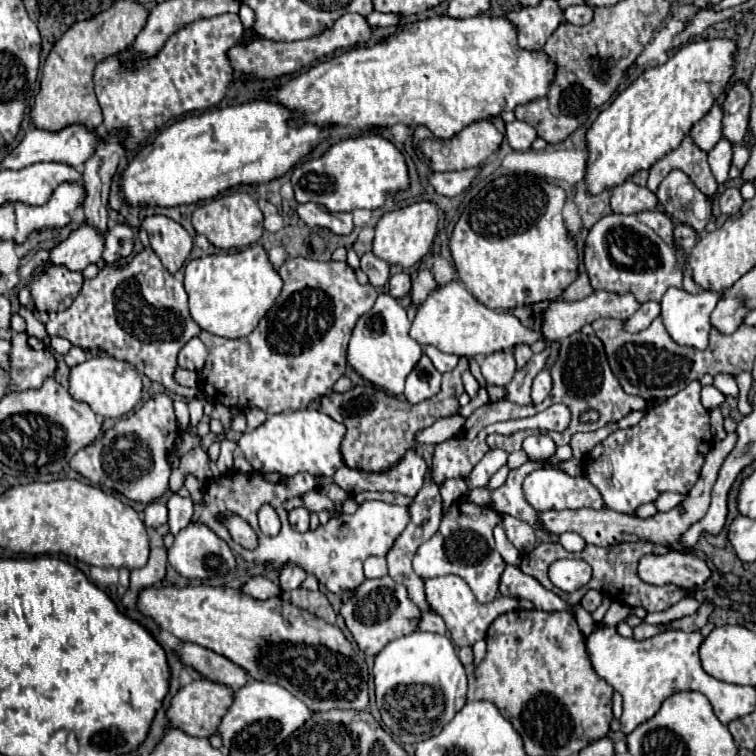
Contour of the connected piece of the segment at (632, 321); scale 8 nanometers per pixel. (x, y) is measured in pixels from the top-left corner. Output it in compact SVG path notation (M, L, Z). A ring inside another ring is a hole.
M648 301L648 303L640 305L640 309L632 317L628 317L624 321L624 329L630 333L638 333L638 331L646 329L658 315L660 315L660 303Z

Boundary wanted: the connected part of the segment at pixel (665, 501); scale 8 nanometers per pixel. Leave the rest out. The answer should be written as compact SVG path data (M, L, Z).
M660 493L660 495L656 497L654 505L656 505L658 511L668 511L668 509L680 505L682 499L684 499L684 495L680 495L680 493Z

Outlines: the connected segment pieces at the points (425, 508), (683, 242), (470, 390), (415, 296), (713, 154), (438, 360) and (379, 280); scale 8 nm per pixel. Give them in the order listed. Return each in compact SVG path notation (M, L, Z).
M430 471L426 475L426 485L420 489L420 493L414 497L412 505L410 505L410 523L408 527L404 529L404 533L396 539L396 543L392 545L392 549L388 551L386 559L388 559L388 571L390 571L390 577L396 581L396 583L402 583L406 589L408 589L408 597L416 603L416 607L420 611L432 611L428 601L426 601L426 595L424 595L424 581L414 573L412 569L412 557L416 553L416 549L428 541L428 537L432 537L440 525L440 519L442 519L442 499L440 499L440 491L438 491L438 485L430 481Z
M676 223L676 231L674 231L674 237L676 237L676 243L680 247L684 247L686 251L690 251L694 245L696 245L696 231L684 223Z
M464 371L462 381L464 381L464 391L466 391L470 397L476 397L476 393L478 393L480 385L478 385L478 381L472 377L472 373L470 373L470 371Z
M420 271L418 277L416 277L414 283L412 283L412 301L414 301L416 305L420 305L420 301L424 301L424 297L426 297L436 285L438 285L438 283L434 281L434 277L432 277L430 271Z
M720 139L708 153L708 163L718 185L722 185L728 179L728 169L732 165L732 143L728 139Z
M424 347L424 351L426 351L426 355L432 359L432 363L436 365L436 369L440 369L440 373L452 371L452 369L458 365L458 357L456 357L456 355L442 353L442 351L438 351L436 347Z
M364 253L364 255L360 257L360 269L368 275L370 285L374 285L374 287L386 285L388 277L390 277L390 273L388 273L390 267L388 267L388 263L382 261L382 259L378 259L378 257L374 257L372 253Z

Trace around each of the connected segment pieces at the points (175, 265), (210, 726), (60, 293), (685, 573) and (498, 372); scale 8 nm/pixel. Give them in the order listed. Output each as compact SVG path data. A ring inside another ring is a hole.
M164 215L142 219L142 227L148 231L150 247L154 249L162 265L170 273L176 273L192 249L192 237L188 235L188 231L180 223Z
M198 679L198 681L192 681L178 689L178 693L170 699L166 719L168 719L170 727L176 727L190 737L208 737L208 735L216 733L216 725L220 723L220 717L228 711L232 697L234 697L232 689L212 683L208 679Z
M44 261L38 269L40 273L34 273L28 283L34 309L40 313L68 309L82 289L82 273L48 261Z
M670 551L666 555L648 555L638 563L638 575L650 585L676 585L684 589L702 587L710 579L706 561L692 553Z
M504 351L486 355L480 361L480 367L482 367L482 375L488 385L506 385L516 371L512 353L504 353Z

